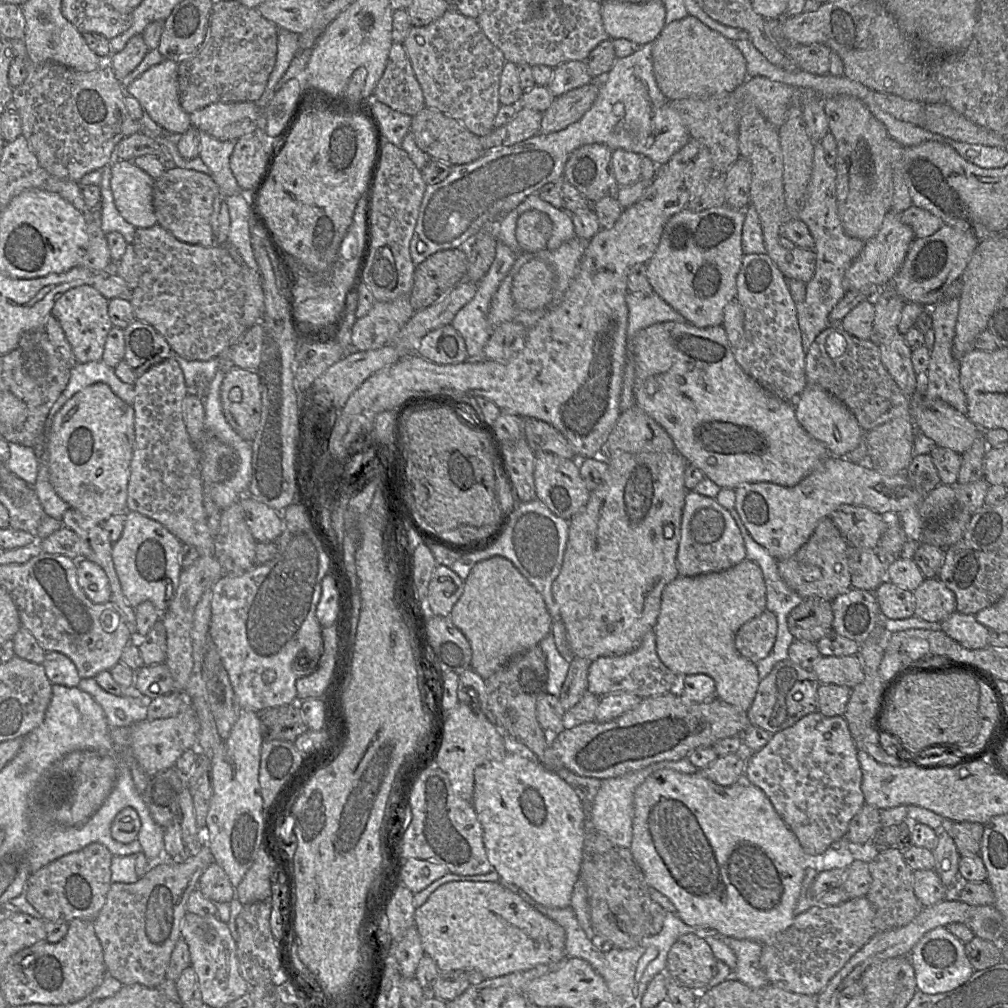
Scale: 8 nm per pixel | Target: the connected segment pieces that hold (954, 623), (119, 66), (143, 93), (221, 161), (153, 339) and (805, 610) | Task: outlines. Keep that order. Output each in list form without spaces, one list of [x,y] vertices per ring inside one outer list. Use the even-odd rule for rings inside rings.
[[[955,611],[936,627],[967,649],[976,650],[989,646],[989,629],[980,624],[975,615]]]
[[[138,34],[120,52],[113,53],[108,60],[104,60],[104,63],[111,66],[116,79],[121,81],[142,62],[148,52],[142,34]]]
[[[164,59],[146,70],[125,89],[125,93],[136,98],[154,122],[171,134],[183,134],[192,126],[190,114],[180,104],[177,70],[177,62]]]
[[[200,132],[199,157],[210,170],[210,177],[225,197],[243,193],[230,168],[230,157],[237,140],[220,141]]]
[[[135,319],[124,329],[124,342],[124,361],[136,377],[174,355],[165,338],[153,326],[140,320]]]
[[[809,597],[792,609],[788,629],[795,640],[816,643],[832,630],[832,601]]]

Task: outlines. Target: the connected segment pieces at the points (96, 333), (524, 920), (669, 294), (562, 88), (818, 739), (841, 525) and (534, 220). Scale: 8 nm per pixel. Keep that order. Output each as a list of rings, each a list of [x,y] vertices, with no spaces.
[[[90,285],[69,289],[55,300],[51,315],[63,329],[78,363],[102,360],[107,336],[113,327],[108,315],[108,301]]]
[[[448,882],[438,887],[426,900],[426,902],[414,912],[414,923],[420,936],[423,951],[431,957],[441,972],[449,972],[462,970],[464,972],[477,971],[485,979],[491,979],[513,972],[525,971],[539,964],[557,963],[565,955],[565,930],[554,920],[544,916],[529,904],[527,904],[520,896],[504,888],[498,883],[493,882]]]
[[[727,205],[692,212],[683,208],[666,222],[658,247],[647,264],[647,278],[653,292],[681,314],[686,322],[706,328],[721,326],[724,307],[736,297],[736,278],[740,270],[743,251],[741,249],[744,210]]]
[[[568,61],[554,68],[546,87],[555,96],[586,85],[592,81],[586,61]]]
[[[814,712],[773,734],[770,741],[750,757],[744,774],[747,782],[765,793],[775,811],[809,855],[822,854],[843,838],[850,820],[865,804],[861,791],[862,771],[857,759],[857,748],[843,716],[826,717],[820,712]]]
[[[840,505],[829,518],[847,543],[856,548],[877,549],[886,529],[885,517],[864,506]]]
[[[537,210],[523,213],[516,224],[516,240],[521,251],[534,253],[546,249],[552,228],[546,213]]]

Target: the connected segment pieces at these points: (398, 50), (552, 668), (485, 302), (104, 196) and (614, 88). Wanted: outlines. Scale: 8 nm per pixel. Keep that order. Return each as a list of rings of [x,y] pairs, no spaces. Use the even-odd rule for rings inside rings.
[[[393,42],[373,100],[412,117],[426,107],[421,86],[402,43]]]
[[[552,626],[550,633],[539,643],[539,646],[545,655],[548,670],[546,693],[559,697],[570,663],[557,650]]]
[[[497,241],[495,259],[489,271],[477,284],[477,290],[474,297],[455,315],[451,322],[451,325],[458,331],[465,341],[467,354],[468,357],[470,357],[470,359],[466,360],[467,362],[480,362],[481,360],[487,360],[483,357],[483,349],[494,329],[488,319],[490,305],[494,294],[514,264],[516,257],[517,255],[508,246]]]
[[[114,149],[112,161],[101,169],[102,179],[99,185],[101,191],[101,228],[105,235],[110,232],[119,232],[129,245],[133,242],[136,228],[119,214],[114,204],[110,185],[111,167],[116,161]]]
[[[647,43],[647,44],[642,45],[637,51],[635,51],[633,54],[631,54],[631,55],[629,55],[627,57],[617,58],[615,63],[614,63],[614,65],[613,65],[613,67],[611,68],[611,70],[607,73],[607,75],[603,79],[593,79],[593,80],[601,80],[598,96],[597,96],[595,102],[593,103],[593,105],[591,106],[591,108],[577,122],[569,125],[568,127],[566,127],[563,130],[560,130],[560,131],[557,131],[557,132],[553,132],[553,133],[549,133],[549,134],[543,134],[543,135],[537,134],[537,135],[535,135],[535,136],[529,138],[529,139],[526,139],[524,141],[521,141],[521,142],[516,143],[516,144],[514,144],[512,146],[509,146],[509,147],[498,147],[498,148],[495,148],[495,149],[486,150],[485,153],[480,158],[478,158],[477,160],[475,160],[475,161],[473,161],[471,163],[452,166],[451,172],[449,173],[449,175],[443,181],[441,181],[440,183],[426,186],[426,190],[424,192],[423,199],[422,199],[422,202],[421,202],[421,205],[420,205],[420,208],[419,208],[419,214],[418,214],[416,226],[415,226],[415,229],[414,229],[414,233],[413,233],[411,241],[410,241],[410,256],[411,256],[412,262],[414,263],[415,266],[420,264],[420,263],[422,263],[429,256],[433,255],[434,253],[436,253],[438,251],[466,247],[467,240],[469,238],[471,238],[471,237],[475,237],[483,229],[489,229],[489,227],[490,227],[490,230],[494,233],[494,230],[496,229],[498,222],[505,215],[507,215],[510,211],[512,211],[515,207],[517,207],[520,203],[522,203],[527,197],[529,197],[530,195],[532,195],[534,193],[537,193],[540,190],[540,188],[543,185],[547,184],[547,183],[555,183],[555,182],[559,182],[562,179],[564,179],[564,167],[565,167],[565,164],[566,164],[569,156],[571,155],[571,153],[574,150],[578,149],[579,147],[581,147],[583,145],[599,143],[599,144],[604,144],[604,145],[608,146],[612,150],[615,150],[615,149],[618,149],[618,148],[624,149],[626,151],[634,152],[634,153],[637,153],[637,154],[639,154],[641,156],[645,156],[645,157],[649,158],[650,160],[652,160],[656,165],[662,165],[662,164],[666,163],[676,152],[678,152],[689,141],[689,139],[691,138],[689,133],[688,133],[688,130],[685,127],[685,125],[684,125],[682,119],[680,118],[679,114],[669,105],[669,100],[664,96],[664,94],[661,92],[661,90],[659,89],[659,87],[658,87],[658,85],[656,83],[656,80],[655,80],[655,77],[654,77],[654,73],[653,73],[653,64],[652,64],[652,43]],[[418,241],[424,242],[424,244],[426,246],[425,251],[422,252],[422,253],[419,253],[417,251],[417,243],[418,243]]]

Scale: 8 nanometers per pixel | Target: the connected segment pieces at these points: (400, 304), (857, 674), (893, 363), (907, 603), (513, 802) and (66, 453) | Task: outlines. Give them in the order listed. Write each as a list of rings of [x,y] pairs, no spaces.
[[[409,296],[388,302],[375,301],[370,311],[357,319],[352,327],[353,349],[374,350],[390,344],[414,313]]]
[[[822,656],[812,667],[821,684],[835,684],[853,689],[864,679],[862,667],[855,656]]]
[[[899,332],[888,341],[879,343],[881,361],[906,396],[916,391],[917,375],[911,361],[912,348],[906,343],[904,335]]]
[[[884,581],[874,594],[884,617],[891,620],[901,620],[914,616],[913,592],[904,590],[890,581]]]
[[[507,753],[498,762],[490,762],[477,767],[474,771],[474,792],[472,806],[483,829],[483,843],[487,858],[493,870],[506,882],[513,884],[525,892],[535,902],[548,908],[562,909],[570,906],[570,901],[576,881],[580,877],[580,868],[583,861],[585,839],[585,802],[578,793],[556,773],[547,770],[540,762],[533,758],[533,754]]]
[[[96,383],[77,392],[55,414],[47,439],[46,465],[48,468],[49,479],[54,490],[70,506],[70,508],[78,511],[82,516],[97,524],[102,525],[103,522],[113,515],[126,514],[126,512],[128,512],[127,491],[130,478],[130,465],[134,451],[134,440],[134,408],[115,395],[107,384]]]

